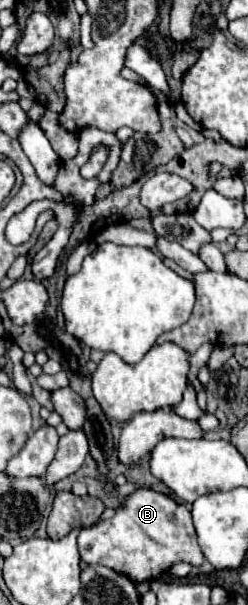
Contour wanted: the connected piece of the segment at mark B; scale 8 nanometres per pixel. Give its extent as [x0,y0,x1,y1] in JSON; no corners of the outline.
[78,487,204,583]

